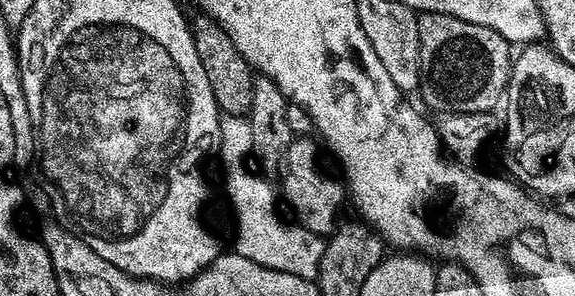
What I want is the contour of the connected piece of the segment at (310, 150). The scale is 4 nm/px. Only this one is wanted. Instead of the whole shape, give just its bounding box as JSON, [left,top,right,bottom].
[282,136,346,236]

